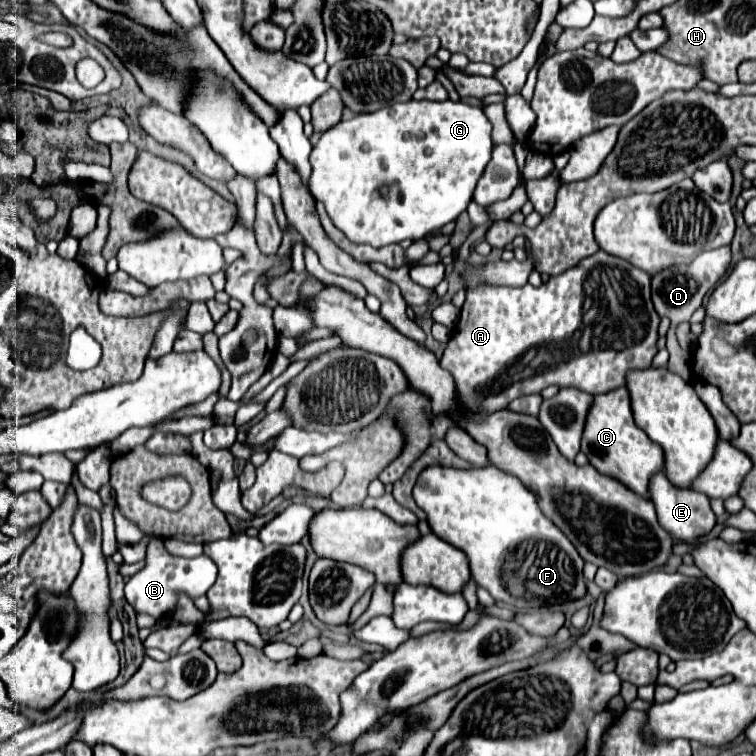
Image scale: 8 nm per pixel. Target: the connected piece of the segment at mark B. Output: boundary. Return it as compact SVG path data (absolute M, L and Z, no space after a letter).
M161 538L151 540L145 560L147 560L147 566L141 572L137 572L135 576L131 576L129 582L125 584L125 598L137 612L145 612L157 620L171 614L179 592L187 592L191 598L203 596L203 594L207 594L207 590L213 586L213 582L217 578L217 566L211 558L207 558L205 554L197 556L197 558L171 556L165 550Z

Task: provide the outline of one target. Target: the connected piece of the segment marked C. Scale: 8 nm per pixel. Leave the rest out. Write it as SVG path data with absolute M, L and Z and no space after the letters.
M627 388L609 390L605 394L593 396L593 404L589 408L583 438L581 438L581 452L587 454L589 462L601 472L619 482L623 482L629 490L639 496L647 496L649 478L663 470L663 450L659 444L651 442L643 430L639 430L633 422L629 392Z

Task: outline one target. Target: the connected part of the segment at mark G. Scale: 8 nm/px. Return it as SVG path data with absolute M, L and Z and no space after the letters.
M409 100L371 114L357 114L323 132L311 152L313 170L307 186L315 200L325 204L333 224L355 244L379 248L405 238L421 240L465 212L477 180L491 160L491 150L491 122L481 108L451 100Z

